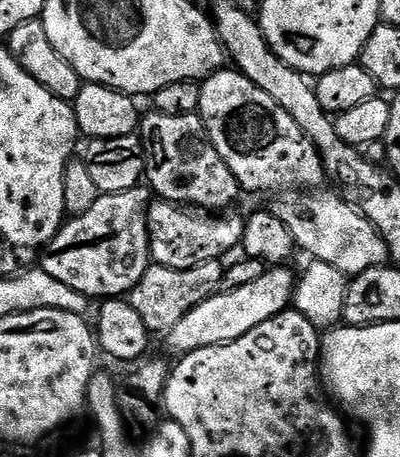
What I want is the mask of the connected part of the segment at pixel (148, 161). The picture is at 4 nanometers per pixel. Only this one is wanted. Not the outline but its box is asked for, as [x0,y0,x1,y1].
[138,112,241,212]

